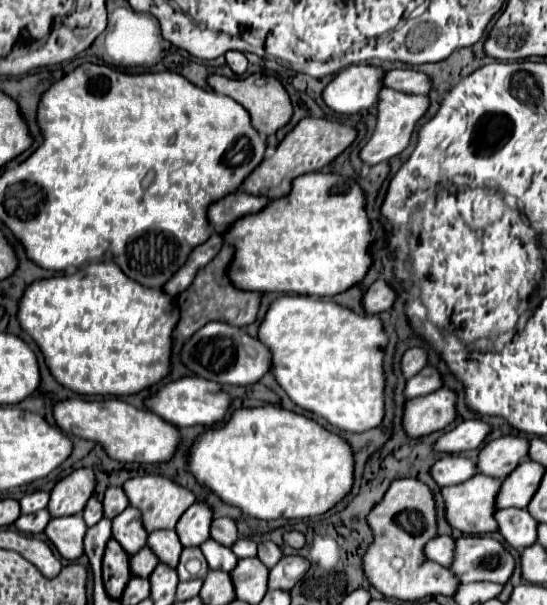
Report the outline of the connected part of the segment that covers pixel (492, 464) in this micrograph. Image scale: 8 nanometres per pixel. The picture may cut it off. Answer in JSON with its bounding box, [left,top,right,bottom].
[478,436,528,478]

